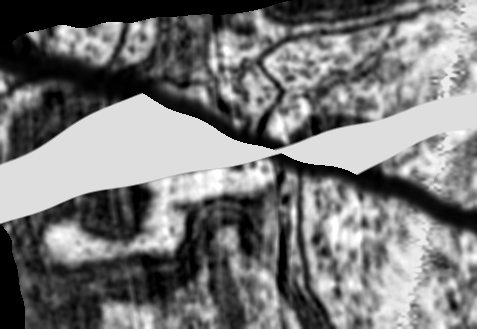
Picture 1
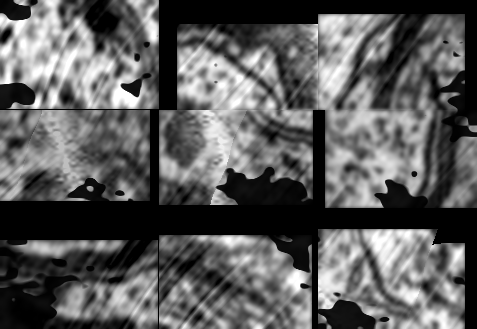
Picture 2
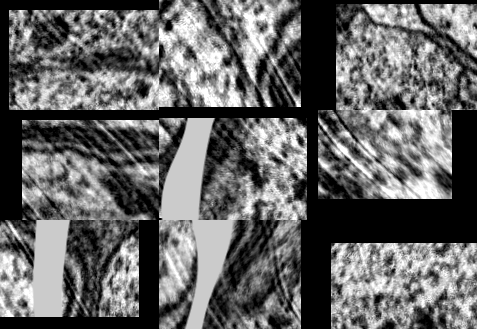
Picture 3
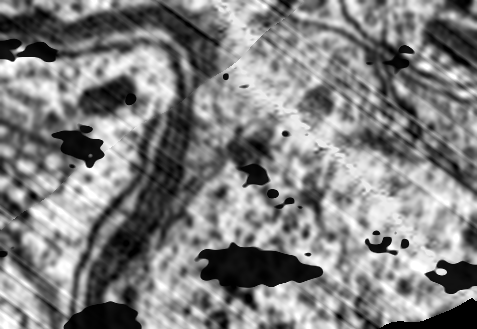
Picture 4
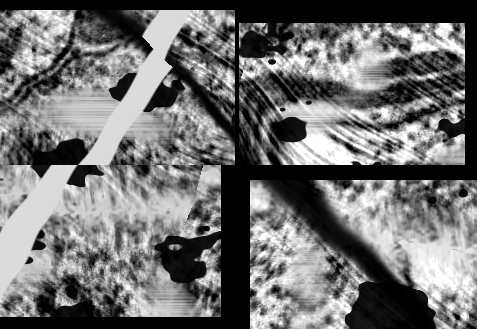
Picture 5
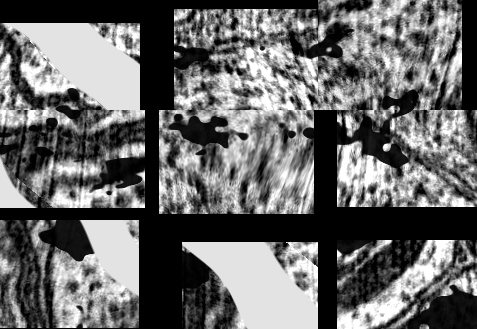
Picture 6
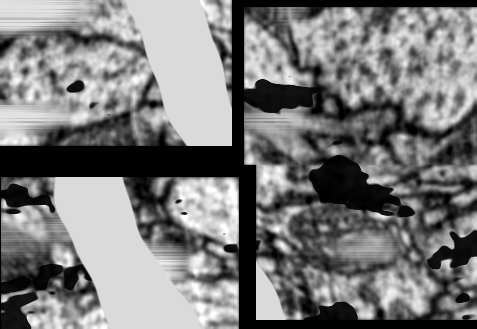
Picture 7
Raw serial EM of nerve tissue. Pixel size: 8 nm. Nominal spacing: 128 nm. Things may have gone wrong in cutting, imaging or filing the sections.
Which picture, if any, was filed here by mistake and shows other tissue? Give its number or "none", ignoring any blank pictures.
7

